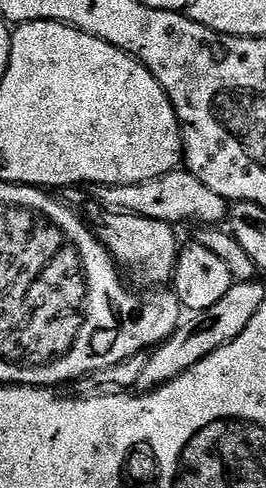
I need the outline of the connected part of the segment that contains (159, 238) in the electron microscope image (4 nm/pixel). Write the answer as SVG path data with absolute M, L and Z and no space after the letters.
M100 212L100 217L93 224L93 232L99 238L99 242L105 246L108 253L111 254L112 261L120 270L128 269L131 273L136 273L143 281L155 285L151 287L163 287L163 285L172 280L175 276L175 265L179 262L179 250L181 241L175 238L176 230L165 221L149 219L148 217L138 217L135 213L109 213Z

